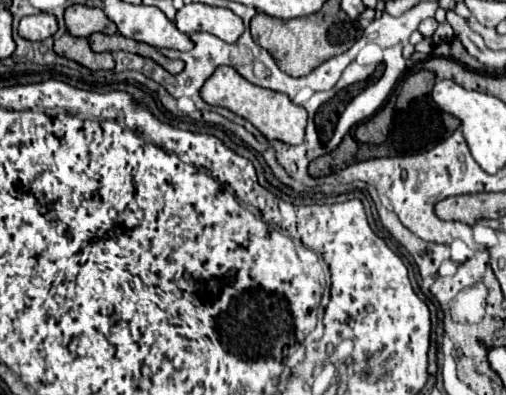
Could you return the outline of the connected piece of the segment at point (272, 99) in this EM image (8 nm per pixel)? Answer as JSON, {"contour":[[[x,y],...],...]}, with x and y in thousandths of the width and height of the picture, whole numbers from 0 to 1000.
{"contour":[[[431,170],[399,215],[395,246],[411,266],[435,266],[455,276],[458,286],[490,301],[530,357],[545,352],[569,367],[589,367],[601,357],[601,322],[605,322],[605,276],[593,266],[581,266],[565,241],[510,220],[490,210],[478,190],[470,190],[458,170]]]}

